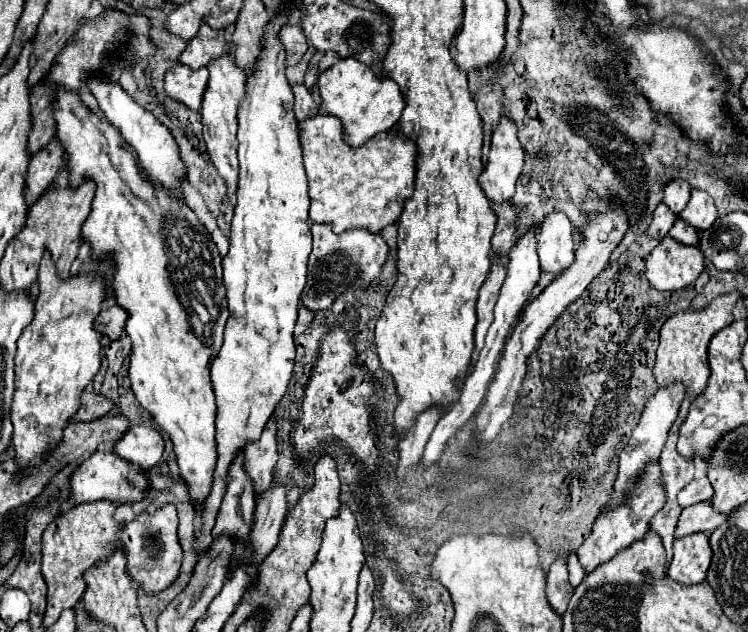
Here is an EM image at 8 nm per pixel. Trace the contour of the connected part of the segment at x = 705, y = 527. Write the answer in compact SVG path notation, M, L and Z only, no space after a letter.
M702 502L702 504L694 504L690 508L684 508L674 532L674 538L684 538L690 536L694 532L712 532L714 528L718 528L722 522L726 520L726 514L714 512L710 508L710 502Z

